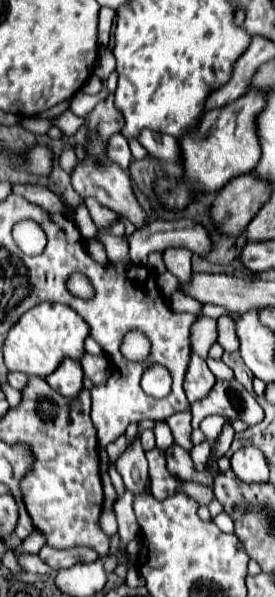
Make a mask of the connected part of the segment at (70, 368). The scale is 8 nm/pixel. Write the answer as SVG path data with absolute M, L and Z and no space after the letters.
M63 359L63 363L49 377L49 385L65 397L77 397L83 389L83 367L77 359Z

